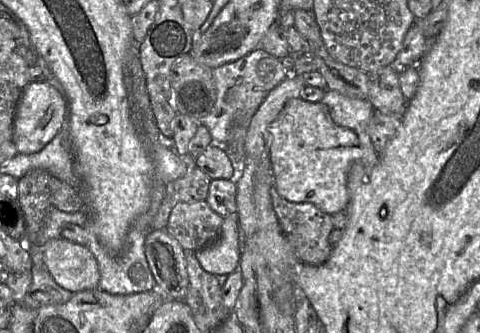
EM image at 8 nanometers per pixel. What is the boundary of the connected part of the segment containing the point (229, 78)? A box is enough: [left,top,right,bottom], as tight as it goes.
[197,48,288,144]

